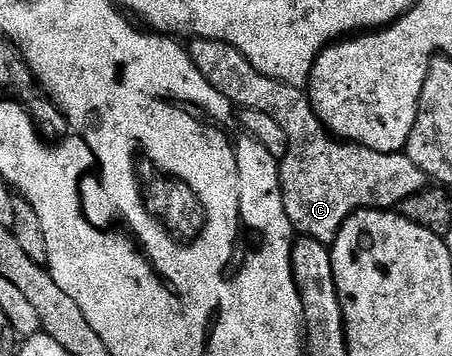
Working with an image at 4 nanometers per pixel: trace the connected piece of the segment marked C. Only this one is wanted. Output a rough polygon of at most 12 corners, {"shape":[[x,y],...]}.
{"shape":[[199,37],[189,58],[234,106],[289,140],[283,206],[332,246],[360,209],[427,188],[408,152],[334,139],[298,86]]}

